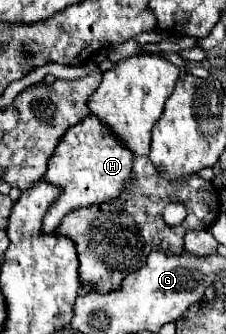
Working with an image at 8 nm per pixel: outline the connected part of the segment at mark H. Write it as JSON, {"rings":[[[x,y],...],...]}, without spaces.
{"rings":[[[89,115],[87,119],[77,123],[77,127],[71,127],[65,133],[65,139],[61,139],[57,151],[53,153],[53,159],[49,161],[49,169],[43,179],[63,189],[43,221],[43,231],[49,233],[59,227],[61,219],[69,211],[77,207],[89,207],[109,199],[117,199],[125,191],[125,187],[129,187],[135,179],[133,151],[129,151],[129,147],[113,131],[109,131],[105,123]]]}

